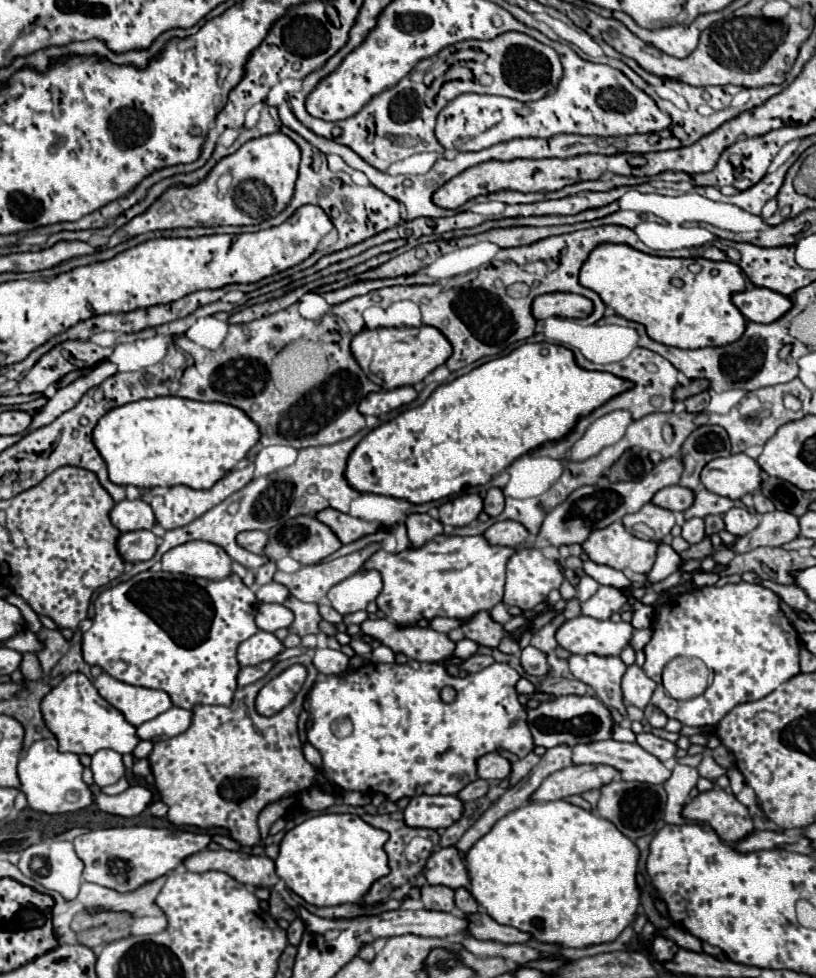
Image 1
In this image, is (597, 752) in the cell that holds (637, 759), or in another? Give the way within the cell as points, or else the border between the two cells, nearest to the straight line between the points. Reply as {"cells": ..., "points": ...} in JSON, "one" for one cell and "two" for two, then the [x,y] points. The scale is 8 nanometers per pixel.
{"cells":"one","points":[[634,766]]}

